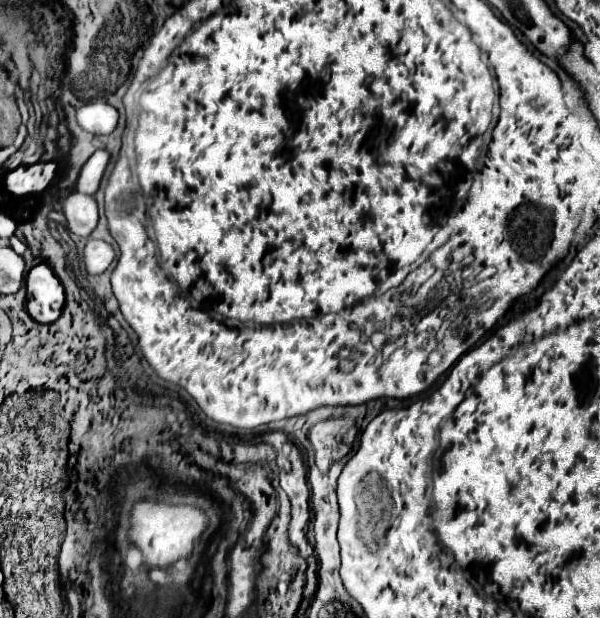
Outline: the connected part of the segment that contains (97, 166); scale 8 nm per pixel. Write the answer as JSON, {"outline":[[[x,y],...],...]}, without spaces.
{"outline":[[[95,151],[85,165],[79,171],[77,183],[75,183],[75,191],[85,193],[85,195],[95,195],[95,191],[99,189],[101,177],[103,177],[103,169],[109,163],[109,153],[107,151]]]}

